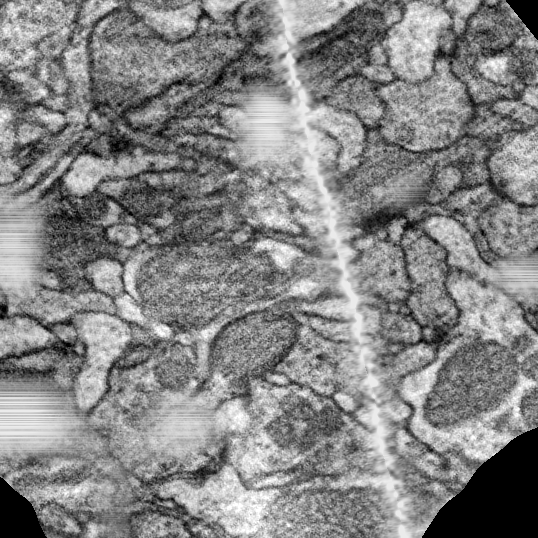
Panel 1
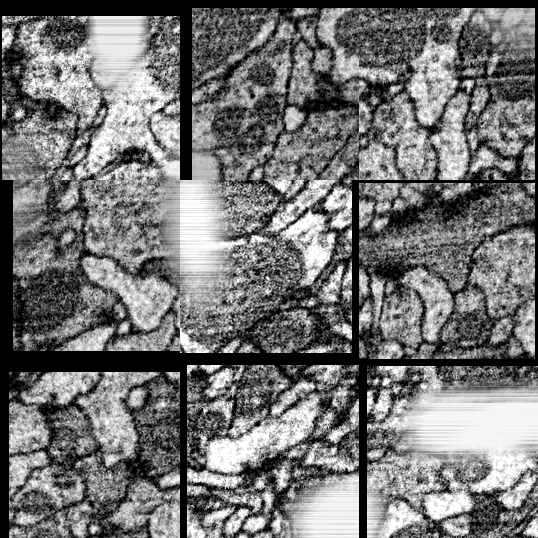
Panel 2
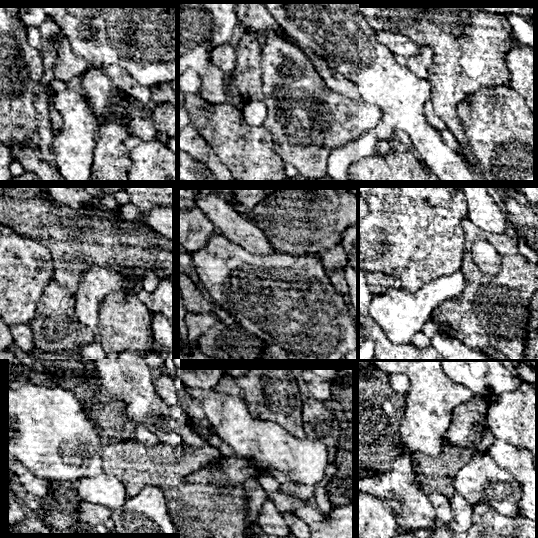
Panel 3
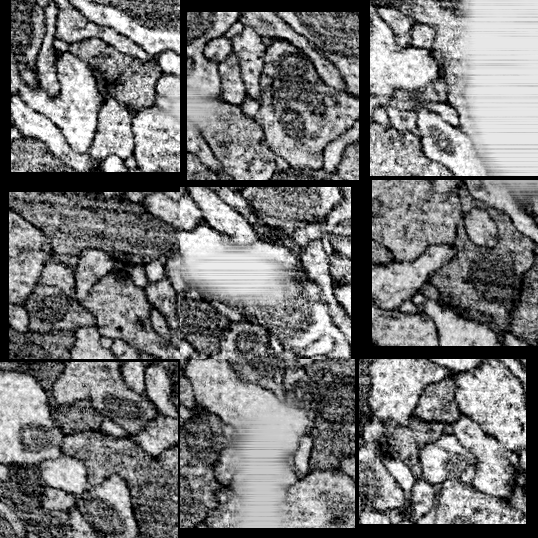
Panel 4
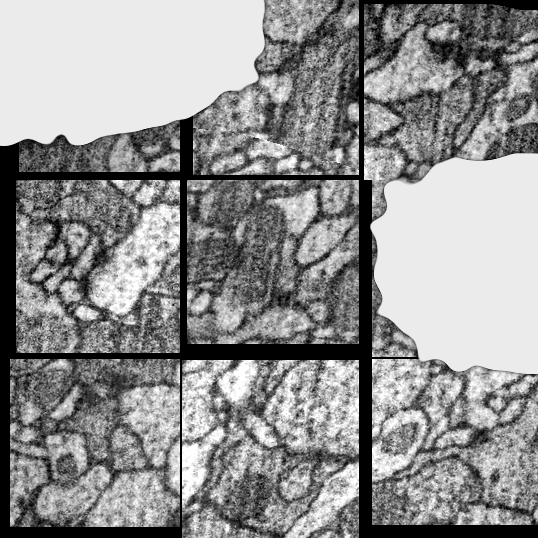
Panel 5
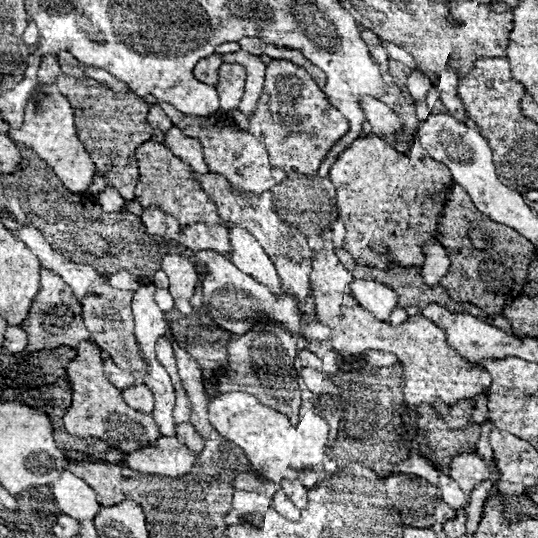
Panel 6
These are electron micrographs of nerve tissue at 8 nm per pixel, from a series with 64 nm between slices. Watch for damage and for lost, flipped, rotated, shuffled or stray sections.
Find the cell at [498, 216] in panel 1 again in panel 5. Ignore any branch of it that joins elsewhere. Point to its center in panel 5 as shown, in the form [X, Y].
[489, 26]

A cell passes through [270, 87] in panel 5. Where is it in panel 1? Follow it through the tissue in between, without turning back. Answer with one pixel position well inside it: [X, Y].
[346, 128]

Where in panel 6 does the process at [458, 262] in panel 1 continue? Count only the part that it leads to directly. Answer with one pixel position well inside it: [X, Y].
[49, 128]

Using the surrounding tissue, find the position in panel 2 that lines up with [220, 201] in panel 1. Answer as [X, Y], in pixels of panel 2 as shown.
[300, 338]

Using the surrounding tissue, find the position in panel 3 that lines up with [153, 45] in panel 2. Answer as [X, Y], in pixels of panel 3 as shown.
[379, 37]

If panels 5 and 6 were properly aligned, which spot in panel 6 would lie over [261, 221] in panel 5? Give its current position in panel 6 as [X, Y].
[232, 308]

